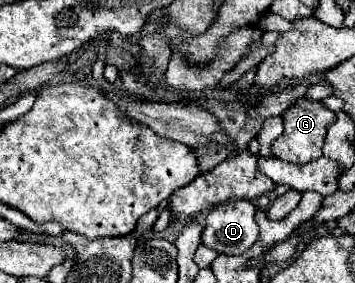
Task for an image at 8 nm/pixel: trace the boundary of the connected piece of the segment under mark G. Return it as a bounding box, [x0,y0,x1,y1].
[275,99,335,165]

